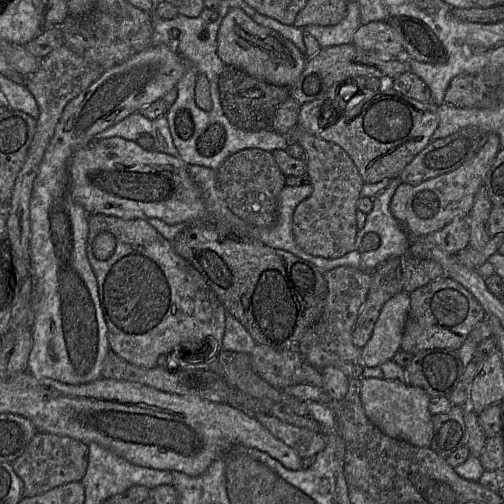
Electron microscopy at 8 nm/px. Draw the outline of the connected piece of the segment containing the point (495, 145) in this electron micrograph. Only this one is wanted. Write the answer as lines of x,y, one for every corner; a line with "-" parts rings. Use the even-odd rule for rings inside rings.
494,133
486,134
481,140
475,155
459,168
416,185
401,182
390,202
390,211
393,217
403,225
411,237
420,237
441,230
453,219
468,216
472,209
475,195
484,184
487,172
499,150
499,137

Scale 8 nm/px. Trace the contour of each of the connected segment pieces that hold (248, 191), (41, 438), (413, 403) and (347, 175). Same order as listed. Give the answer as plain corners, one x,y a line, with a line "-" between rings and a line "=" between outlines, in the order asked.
245,149
229,156
216,170
217,189
222,193
230,211
248,225
271,227
278,216
278,201
282,189
286,186
286,176
281,172
273,155
260,149
=
37,433
18,458
10,464
24,484
23,497
33,497
71,482
81,482
88,468
88,445
66,436
=
362,378
361,401
369,420
389,437
417,447
430,447
433,438
430,395
405,381
385,378
=
297,125
289,136
291,142
298,143
308,155
306,175
313,186
311,196
302,201
294,212
296,243
310,255
339,258
355,249
357,202
364,181
350,156
338,145
309,134

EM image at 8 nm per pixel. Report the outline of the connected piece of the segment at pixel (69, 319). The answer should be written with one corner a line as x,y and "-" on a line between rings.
150,46
124,63
105,71
87,89
72,99
63,110
45,150
33,183
30,200
29,247
36,316
32,326
28,372
36,378
49,378
69,385
95,381
102,377
104,362
110,352
107,324
100,305
97,279
86,254
89,214
73,200
69,191
70,159
74,152
91,143
96,134
160,100
167,92
175,88
185,70
186,65
173,46

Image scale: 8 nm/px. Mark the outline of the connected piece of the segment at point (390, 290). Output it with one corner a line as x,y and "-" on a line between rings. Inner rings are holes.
390,257
371,273
371,282
352,333
352,342
361,348
370,339
383,305
402,290
401,257

